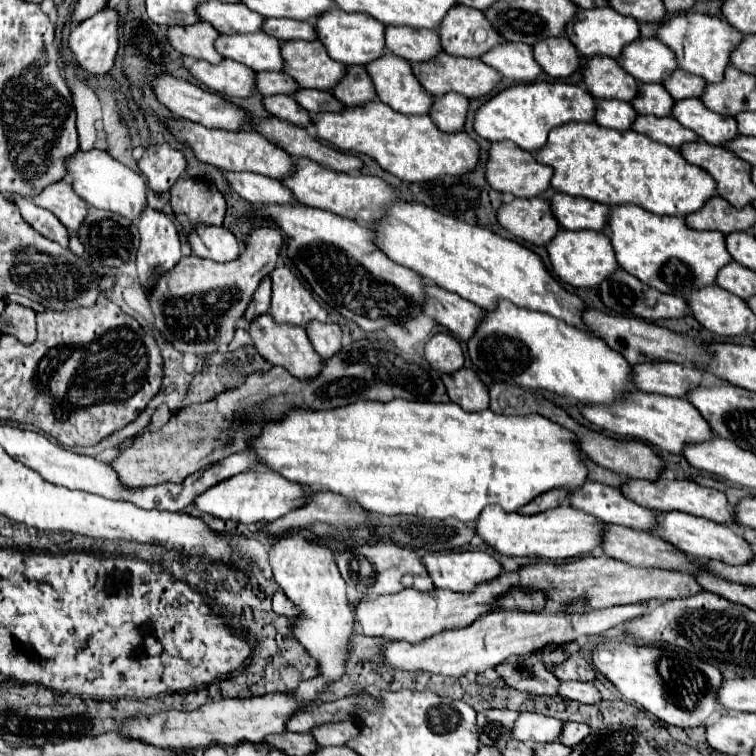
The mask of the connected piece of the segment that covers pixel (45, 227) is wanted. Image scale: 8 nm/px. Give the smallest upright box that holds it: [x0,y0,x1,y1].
[17,199,69,247]

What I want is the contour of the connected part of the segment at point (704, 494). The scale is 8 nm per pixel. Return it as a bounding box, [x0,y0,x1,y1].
[621,479,737,523]

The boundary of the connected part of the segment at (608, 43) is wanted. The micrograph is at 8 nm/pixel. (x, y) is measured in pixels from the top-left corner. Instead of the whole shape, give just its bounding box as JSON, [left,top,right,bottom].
[565,7,639,59]

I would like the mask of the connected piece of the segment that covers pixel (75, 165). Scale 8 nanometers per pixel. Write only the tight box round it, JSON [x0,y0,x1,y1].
[67,149,147,223]

